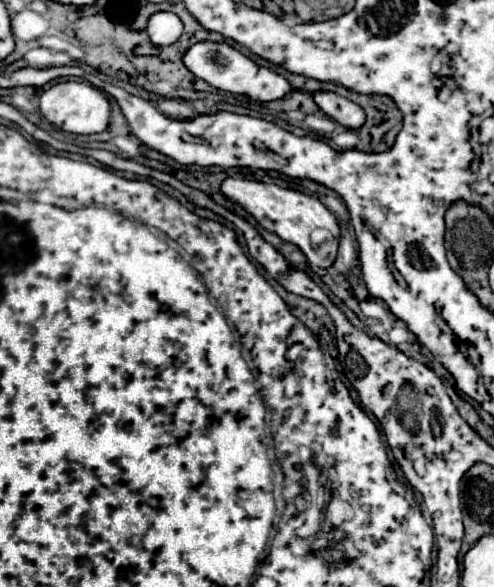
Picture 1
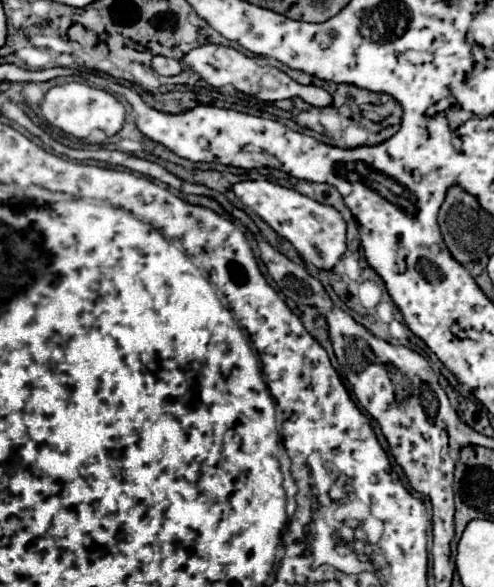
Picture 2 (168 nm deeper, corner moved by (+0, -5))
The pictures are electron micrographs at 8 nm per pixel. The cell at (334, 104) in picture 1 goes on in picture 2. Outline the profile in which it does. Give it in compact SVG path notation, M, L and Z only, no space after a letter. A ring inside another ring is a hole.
M216 44L201 45L198 48L194 48L181 61L167 59L164 56L154 56L152 58L152 68L154 68L154 72L158 72L162 76L174 76L174 74L182 72L183 69L189 68L194 70L214 88L232 84L236 90L240 90L244 94L250 94L250 96L256 96L258 100L264 100L264 102L274 102L274 100L284 100L284 98L300 96L304 102L308 102L312 106L318 106L318 108L332 104L332 98L330 98L330 94L326 90L322 90L318 86L302 86L302 84L294 82L290 76L284 74L278 68L268 65L258 66L256 64L256 56L247 56L242 54L242 52L238 52L238 50L234 50L234 48L228 48L228 46ZM220 56L240 56L240 58L220 58Z

